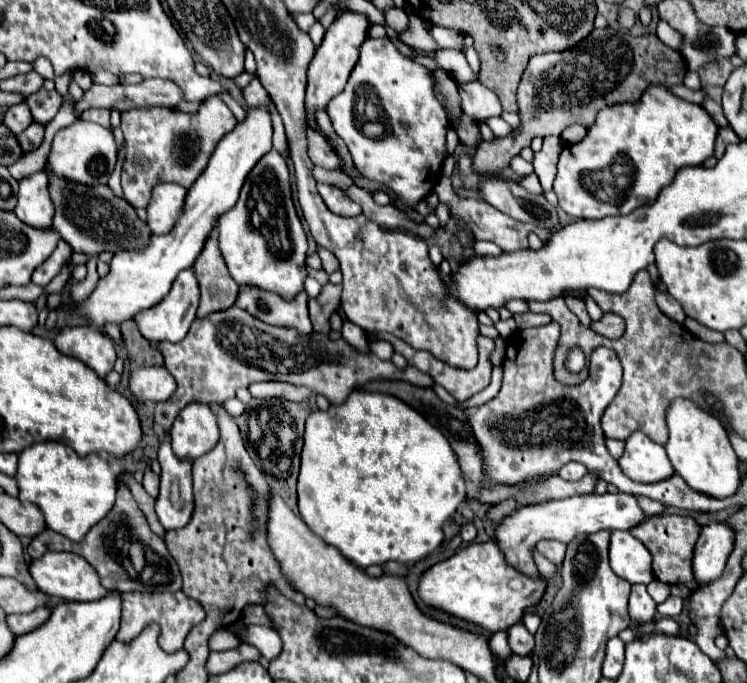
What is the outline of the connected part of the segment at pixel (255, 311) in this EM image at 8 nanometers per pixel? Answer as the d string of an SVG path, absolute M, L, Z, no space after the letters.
M242 288L236 304L266 324L284 328L288 326L296 332L302 332L302 336L308 336L312 332L306 292L300 292L294 300L286 302L274 292L260 288Z

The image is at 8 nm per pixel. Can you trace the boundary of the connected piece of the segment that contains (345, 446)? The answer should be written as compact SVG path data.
M354 392L348 404L332 406L330 412L316 410L306 418L298 474L300 516L320 540L338 548L360 568L390 560L416 564L442 546L444 522L466 500L458 460L446 436L402 400L376 392Z

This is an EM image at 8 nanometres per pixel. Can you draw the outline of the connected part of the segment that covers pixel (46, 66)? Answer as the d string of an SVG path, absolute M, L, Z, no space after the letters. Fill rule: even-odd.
M36 58L32 64L34 64L34 70L36 70L42 78L54 78L52 64L50 64L46 58Z

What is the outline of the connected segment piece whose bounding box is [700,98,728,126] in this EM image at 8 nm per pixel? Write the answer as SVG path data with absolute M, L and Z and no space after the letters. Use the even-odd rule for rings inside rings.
M706 98L700 106L706 108L706 110L710 112L710 116L716 120L718 126L728 126L728 122L724 120L724 114L722 114L722 106L720 106L720 102L716 102L716 100L712 100L712 98Z

